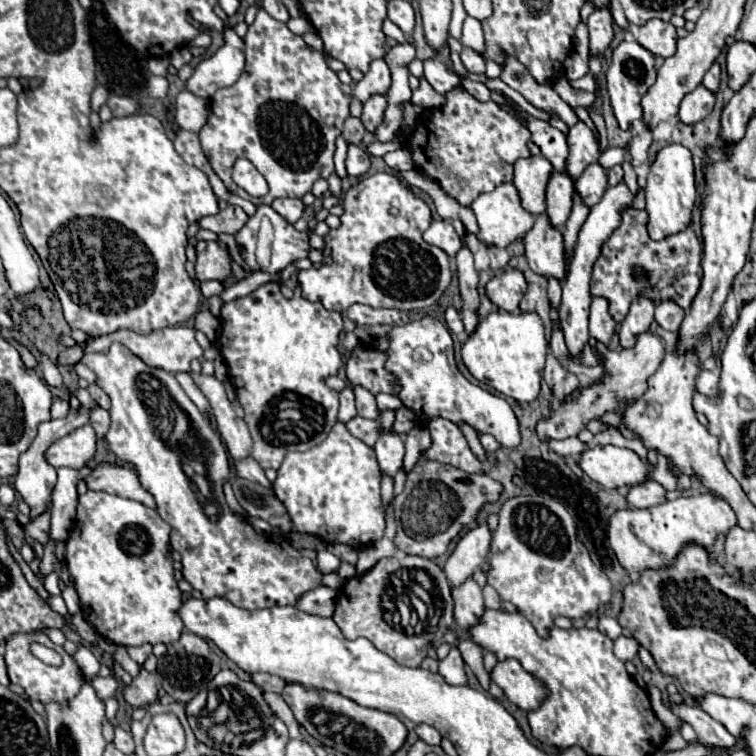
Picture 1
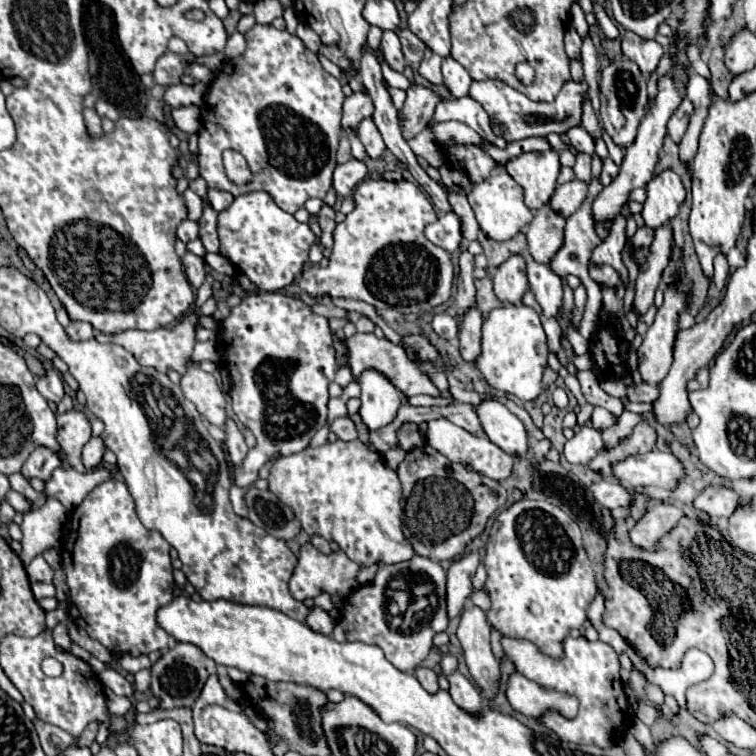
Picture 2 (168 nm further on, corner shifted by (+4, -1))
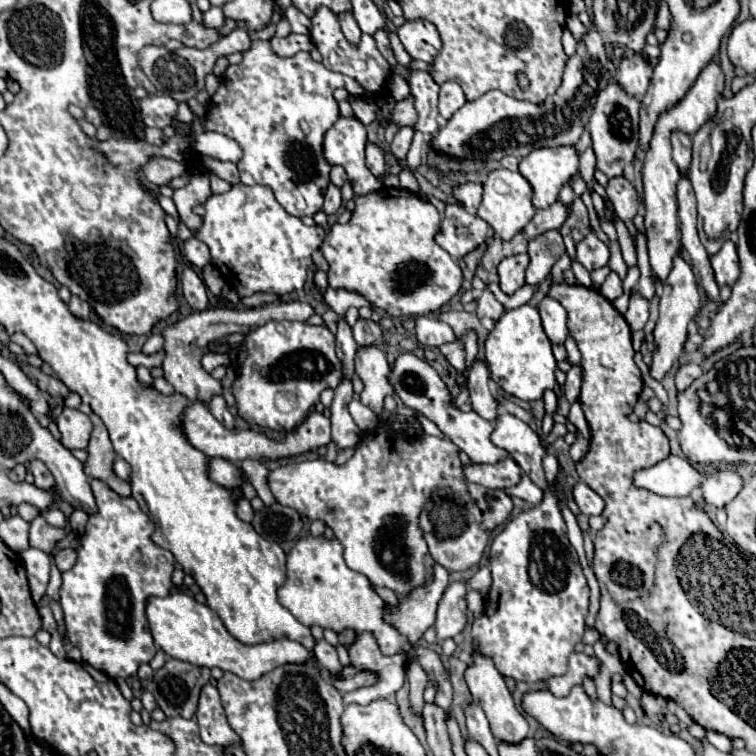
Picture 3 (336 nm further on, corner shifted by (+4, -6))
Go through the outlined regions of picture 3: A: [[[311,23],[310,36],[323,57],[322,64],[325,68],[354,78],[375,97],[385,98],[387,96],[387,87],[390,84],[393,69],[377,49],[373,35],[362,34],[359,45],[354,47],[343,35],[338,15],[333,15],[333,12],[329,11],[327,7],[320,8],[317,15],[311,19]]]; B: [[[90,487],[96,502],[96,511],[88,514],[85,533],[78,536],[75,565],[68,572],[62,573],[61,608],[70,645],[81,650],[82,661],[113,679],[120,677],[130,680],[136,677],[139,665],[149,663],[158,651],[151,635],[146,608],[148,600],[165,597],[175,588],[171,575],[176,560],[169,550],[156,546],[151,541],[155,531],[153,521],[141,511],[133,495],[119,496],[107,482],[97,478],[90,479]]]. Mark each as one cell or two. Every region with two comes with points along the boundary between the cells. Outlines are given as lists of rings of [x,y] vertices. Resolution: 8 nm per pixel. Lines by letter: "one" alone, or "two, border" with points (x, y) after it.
A: one
B: one

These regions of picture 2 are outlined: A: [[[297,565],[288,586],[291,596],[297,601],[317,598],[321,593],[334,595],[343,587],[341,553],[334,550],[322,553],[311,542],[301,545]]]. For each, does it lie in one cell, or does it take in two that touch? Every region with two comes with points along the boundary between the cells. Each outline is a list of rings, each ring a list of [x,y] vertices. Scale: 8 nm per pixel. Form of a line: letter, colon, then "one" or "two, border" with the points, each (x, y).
A: one

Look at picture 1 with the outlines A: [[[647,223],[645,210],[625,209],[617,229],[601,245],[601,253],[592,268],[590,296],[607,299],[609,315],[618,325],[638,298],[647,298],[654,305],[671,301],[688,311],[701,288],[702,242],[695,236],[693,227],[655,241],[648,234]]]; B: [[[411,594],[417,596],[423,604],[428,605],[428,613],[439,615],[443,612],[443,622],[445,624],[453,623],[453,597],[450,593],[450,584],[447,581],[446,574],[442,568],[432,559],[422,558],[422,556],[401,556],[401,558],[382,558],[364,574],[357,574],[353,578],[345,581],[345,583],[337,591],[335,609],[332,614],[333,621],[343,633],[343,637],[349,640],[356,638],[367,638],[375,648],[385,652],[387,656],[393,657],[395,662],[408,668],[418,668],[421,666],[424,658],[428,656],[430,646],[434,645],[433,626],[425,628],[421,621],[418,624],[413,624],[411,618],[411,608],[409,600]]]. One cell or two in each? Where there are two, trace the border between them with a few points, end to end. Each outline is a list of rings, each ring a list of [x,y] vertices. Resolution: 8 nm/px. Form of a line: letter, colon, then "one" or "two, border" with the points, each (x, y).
A: one
B: one

